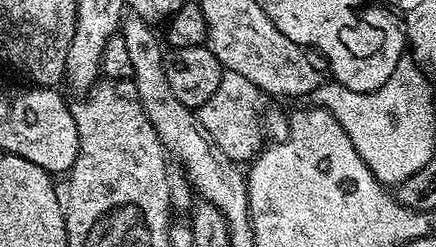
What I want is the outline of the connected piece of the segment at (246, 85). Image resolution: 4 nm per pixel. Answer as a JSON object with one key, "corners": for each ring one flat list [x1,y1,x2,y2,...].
{"corners":[[225,69,213,97,197,109,197,120,212,143,226,154,228,160,235,164,246,164,259,155,266,142,264,118,260,115,266,108,266,102,267,95,248,78]]}

